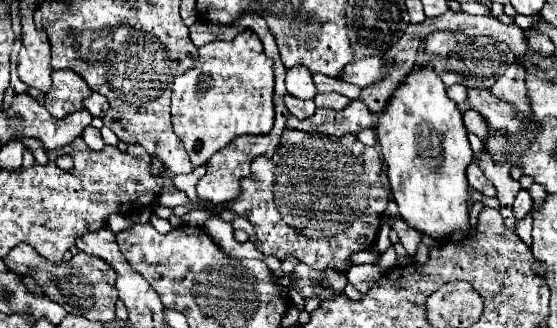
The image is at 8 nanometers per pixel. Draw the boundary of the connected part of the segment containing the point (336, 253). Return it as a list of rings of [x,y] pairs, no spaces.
[[[285,130],[271,160],[259,156],[251,162],[251,174],[241,180],[241,194],[231,202],[231,206],[253,224],[255,248],[265,256],[277,256],[281,262],[293,256],[315,270],[333,268],[347,272],[353,264],[351,256],[355,252],[373,248],[389,202],[389,194],[379,180],[381,166],[377,148],[361,144],[353,134],[333,138]]]

